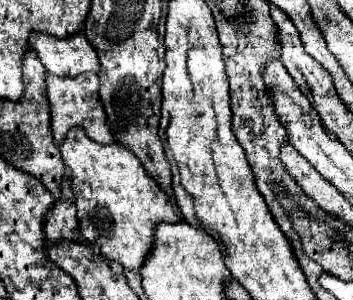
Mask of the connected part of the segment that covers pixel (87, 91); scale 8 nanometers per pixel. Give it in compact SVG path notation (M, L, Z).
M46 74L46 98L50 102L50 128L54 142L60 144L66 132L72 126L82 126L90 140L98 144L110 144L110 132L106 128L106 112L98 100L98 76L96 74L80 74L76 78L60 78L54 74Z

